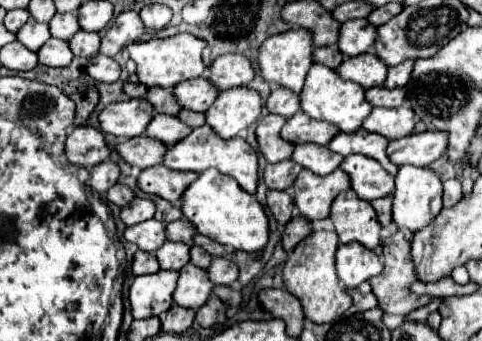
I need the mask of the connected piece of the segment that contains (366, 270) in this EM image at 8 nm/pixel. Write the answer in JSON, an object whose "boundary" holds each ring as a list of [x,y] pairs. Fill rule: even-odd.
{"boundary":[[[340,243],[336,251],[336,271],[338,279],[350,289],[376,277],[382,271],[382,261],[374,251],[360,243]]]}

